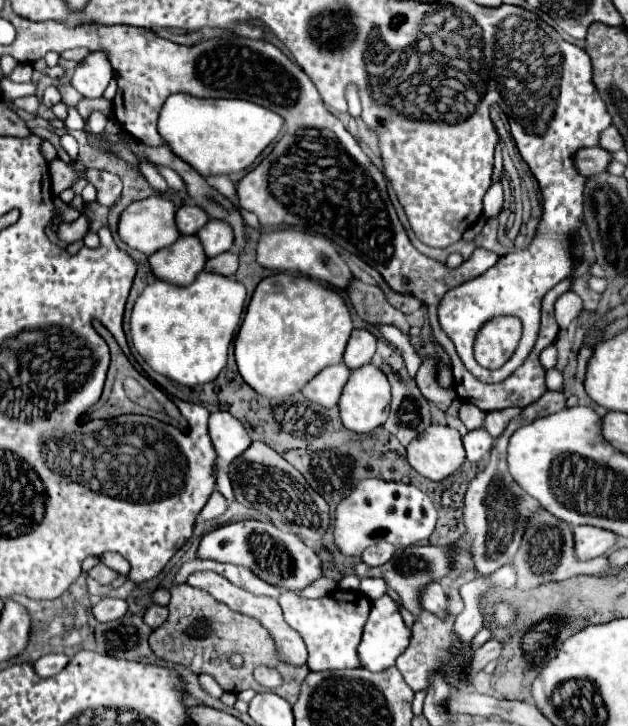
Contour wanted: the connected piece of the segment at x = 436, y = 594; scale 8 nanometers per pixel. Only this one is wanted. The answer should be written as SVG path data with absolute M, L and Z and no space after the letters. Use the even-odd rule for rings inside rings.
M431 582L431 584L427 584L427 586L419 592L419 602L423 604L425 610L431 610L431 612L435 612L437 616L443 616L445 602L447 602L447 594L445 594L445 590L441 588L441 584Z

